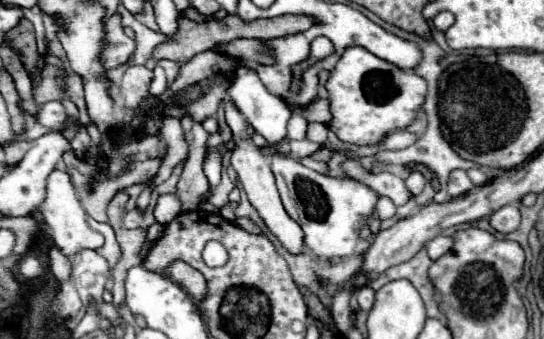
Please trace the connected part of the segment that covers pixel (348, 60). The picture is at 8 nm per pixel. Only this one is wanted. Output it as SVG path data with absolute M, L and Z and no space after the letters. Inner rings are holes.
M346 47L324 87L332 113L328 129L334 131L342 143L378 145L392 131L414 123L416 111L424 105L428 83L414 71L404 71L364 47Z

